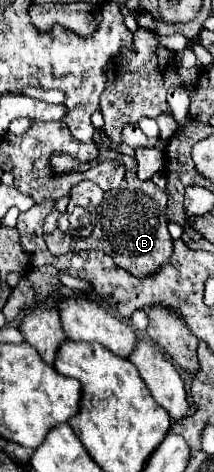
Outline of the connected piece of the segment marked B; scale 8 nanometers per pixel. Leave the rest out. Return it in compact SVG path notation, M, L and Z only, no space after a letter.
M126 170L120 188L104 194L94 234L90 238L102 240L100 246L106 254L110 254L114 260L122 260L122 268L136 278L144 278L158 270L158 266L172 254L172 240L166 226L166 202L166 194L160 192L152 180L144 182L136 176L136 170Z

